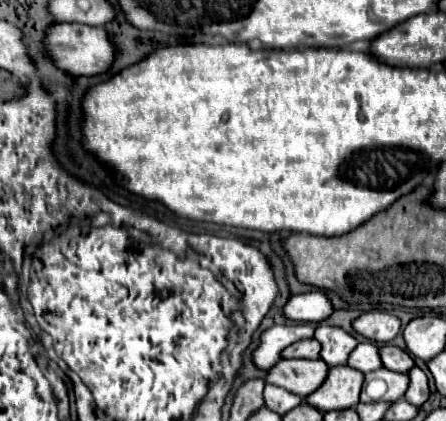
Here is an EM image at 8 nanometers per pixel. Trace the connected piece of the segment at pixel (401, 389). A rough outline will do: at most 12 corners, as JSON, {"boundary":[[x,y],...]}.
{"boundary":[[381,367],[365,375],[365,381],[383,379],[387,403],[401,399],[409,379]]}

